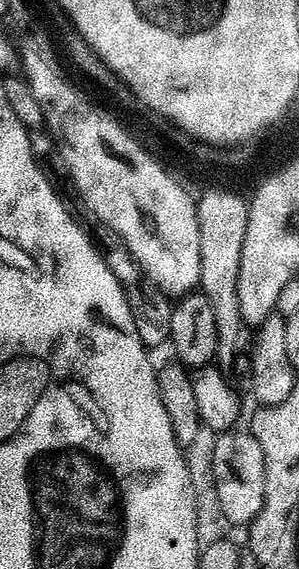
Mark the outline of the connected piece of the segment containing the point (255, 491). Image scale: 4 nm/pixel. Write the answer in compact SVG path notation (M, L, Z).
M230 431L228 433L222 433L216 438L217 442L213 445L213 477L215 479L215 485L217 487L217 501L221 504L221 513L230 521L233 525L242 525L242 527L248 527L252 525L253 521L259 515L259 511L263 511L263 503L265 502L265 496L267 495L267 459L263 459L263 447L259 447L259 439L253 437L252 432L245 431Z

